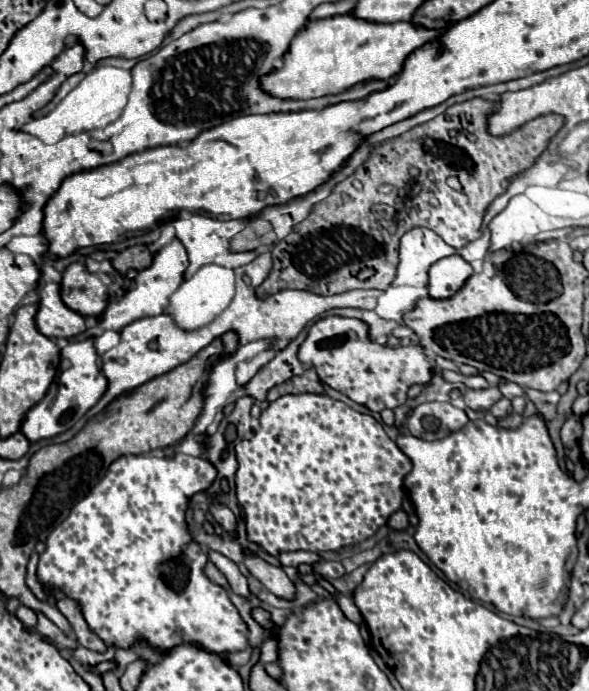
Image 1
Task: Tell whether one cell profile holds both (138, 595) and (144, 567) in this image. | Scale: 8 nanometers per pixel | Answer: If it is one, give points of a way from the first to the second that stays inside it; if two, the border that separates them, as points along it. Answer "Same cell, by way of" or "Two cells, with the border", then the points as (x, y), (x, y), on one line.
Same cell, by way of (143, 587)

